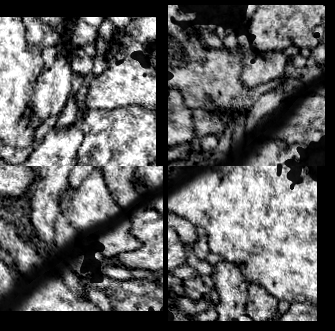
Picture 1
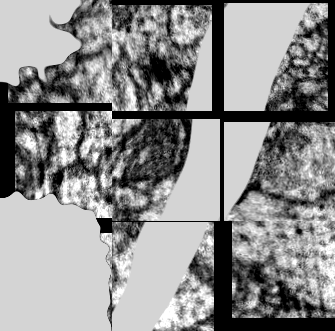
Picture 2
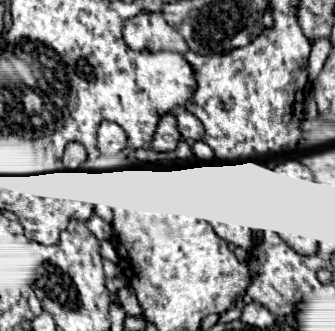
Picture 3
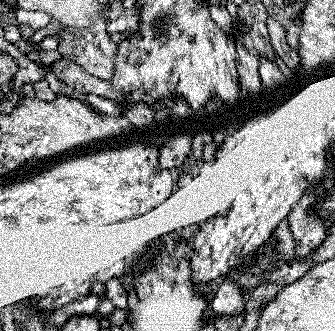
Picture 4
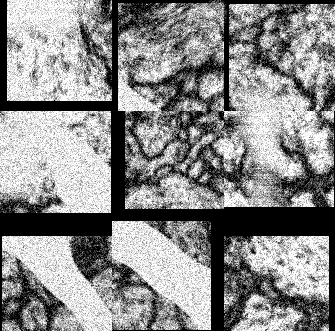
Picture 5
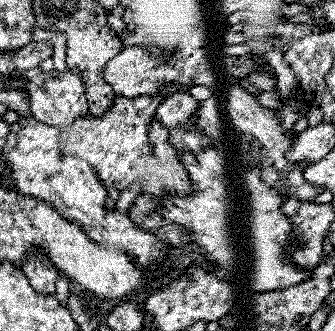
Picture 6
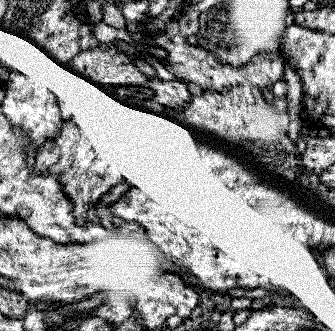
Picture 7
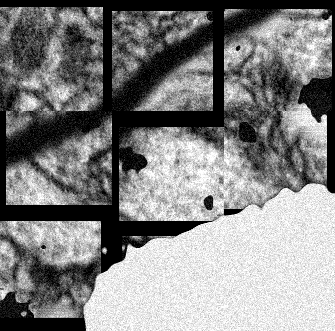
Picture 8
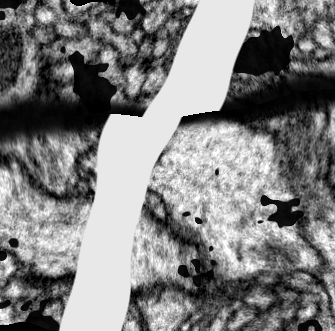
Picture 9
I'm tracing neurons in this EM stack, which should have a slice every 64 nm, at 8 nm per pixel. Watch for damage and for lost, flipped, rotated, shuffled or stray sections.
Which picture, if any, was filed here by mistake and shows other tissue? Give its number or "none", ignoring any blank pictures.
3

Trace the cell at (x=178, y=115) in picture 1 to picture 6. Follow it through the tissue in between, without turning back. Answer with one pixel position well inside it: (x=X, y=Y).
(x=117, y=144)

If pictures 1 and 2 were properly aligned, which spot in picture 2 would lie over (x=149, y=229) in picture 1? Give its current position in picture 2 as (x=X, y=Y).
(x=125, y=254)

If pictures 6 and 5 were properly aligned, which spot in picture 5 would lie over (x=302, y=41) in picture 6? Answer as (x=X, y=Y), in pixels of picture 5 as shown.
(x=214, y=137)

